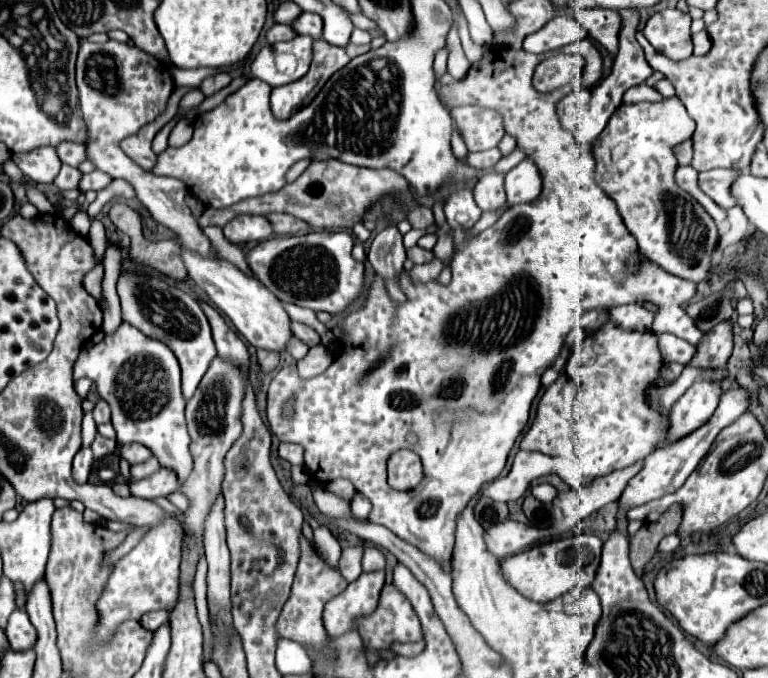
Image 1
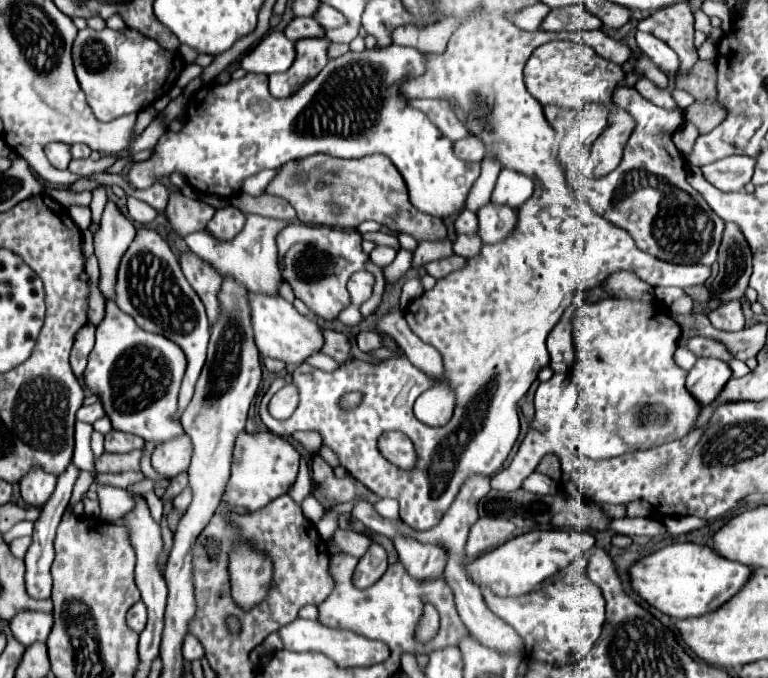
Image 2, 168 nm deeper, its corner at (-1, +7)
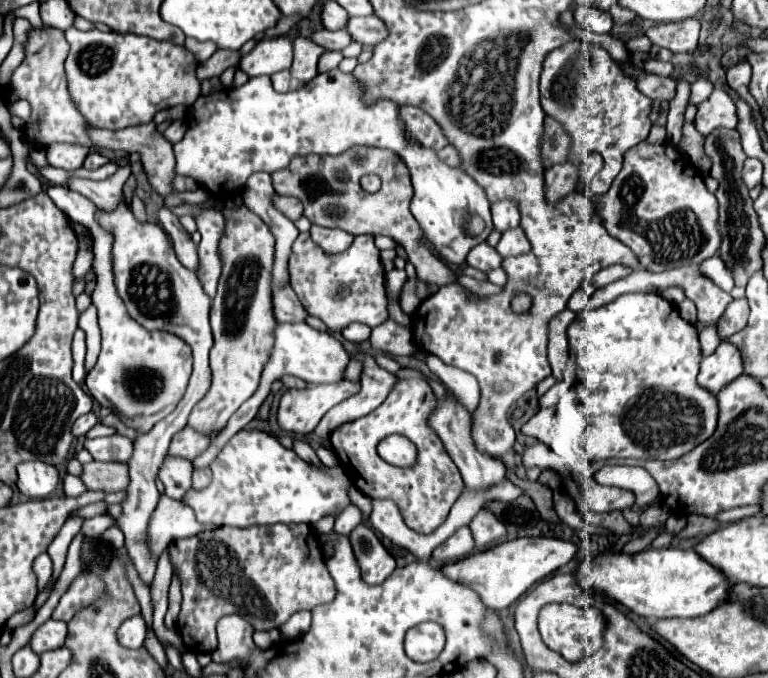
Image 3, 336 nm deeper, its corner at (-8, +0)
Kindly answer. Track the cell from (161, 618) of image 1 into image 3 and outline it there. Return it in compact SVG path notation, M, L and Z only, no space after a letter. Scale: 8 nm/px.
M137 614L135 618L129 618L121 624L121 628L117 630L117 638L127 648L139 648L145 642L145 632L147 632L145 620L141 614Z

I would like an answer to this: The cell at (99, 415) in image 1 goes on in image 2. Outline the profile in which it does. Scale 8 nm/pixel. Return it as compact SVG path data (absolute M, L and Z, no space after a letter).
M100 401L94 405L82 405L76 413L76 421L84 421L84 423L94 423L100 417L104 417L104 407Z

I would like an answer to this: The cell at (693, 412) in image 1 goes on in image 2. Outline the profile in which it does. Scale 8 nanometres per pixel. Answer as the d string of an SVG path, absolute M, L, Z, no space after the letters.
M702 357L688 373L686 387L702 405L708 405L718 397L718 393L724 389L730 377L732 377L732 371L724 361Z

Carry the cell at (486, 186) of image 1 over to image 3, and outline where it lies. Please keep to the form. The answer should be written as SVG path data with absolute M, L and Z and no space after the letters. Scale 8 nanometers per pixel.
M517 226L515 230L505 230L501 234L501 240L499 244L495 246L495 250L505 258L505 256L519 256L519 254L525 254L529 252L529 240L527 236L523 234L523 228Z

